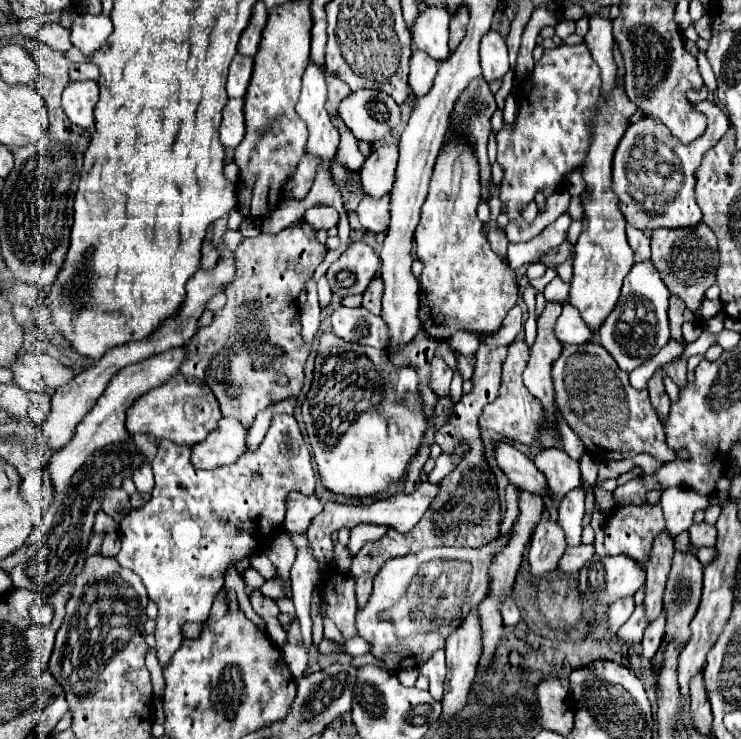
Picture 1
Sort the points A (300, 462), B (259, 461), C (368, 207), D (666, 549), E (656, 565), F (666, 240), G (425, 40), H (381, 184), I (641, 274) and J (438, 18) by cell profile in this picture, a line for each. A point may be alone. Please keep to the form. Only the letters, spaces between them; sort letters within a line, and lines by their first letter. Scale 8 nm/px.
A B
C
D E
F
G J
H
I

